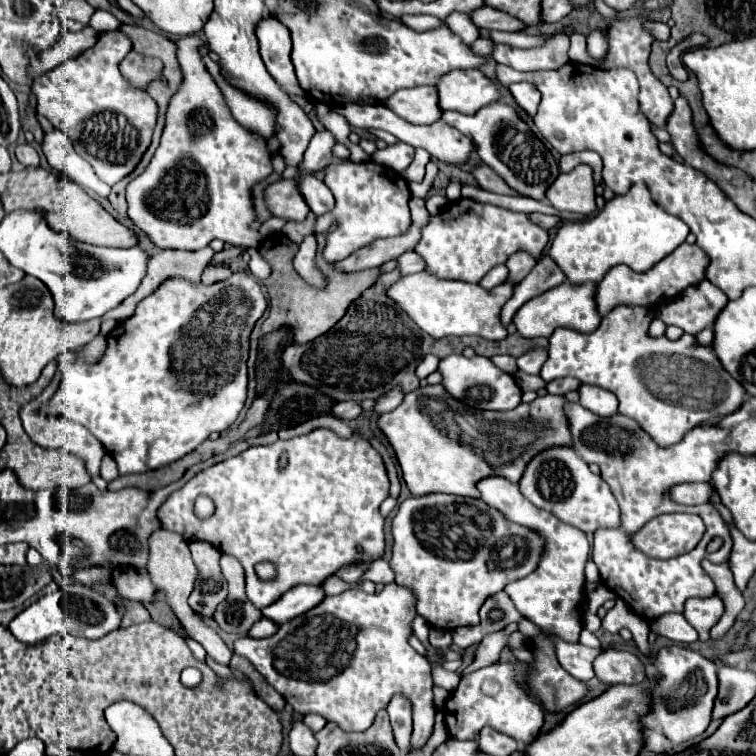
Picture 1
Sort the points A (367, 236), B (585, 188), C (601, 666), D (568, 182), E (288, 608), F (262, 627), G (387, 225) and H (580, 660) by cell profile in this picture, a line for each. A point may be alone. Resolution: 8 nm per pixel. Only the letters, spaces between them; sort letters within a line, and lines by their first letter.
A G
B D
C
E
F
H

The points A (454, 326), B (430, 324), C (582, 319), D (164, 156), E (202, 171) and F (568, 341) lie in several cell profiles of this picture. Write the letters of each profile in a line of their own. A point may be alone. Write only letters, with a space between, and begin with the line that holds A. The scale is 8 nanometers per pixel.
A B
C
D E
F

